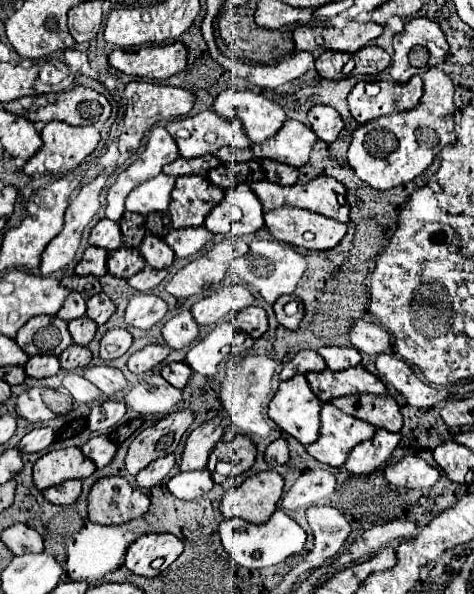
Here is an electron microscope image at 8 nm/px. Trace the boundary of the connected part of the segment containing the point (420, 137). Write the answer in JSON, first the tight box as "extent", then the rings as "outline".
{"extent":[347,67,455,189],"outline":[[[431,67],[423,73],[425,91],[415,109],[407,113],[393,113],[387,117],[373,119],[365,125],[359,125],[351,135],[351,145],[347,151],[347,163],[353,173],[373,189],[391,189],[409,183],[421,175],[435,159],[441,149],[441,139],[455,143],[453,133],[453,83],[439,69]]]}

